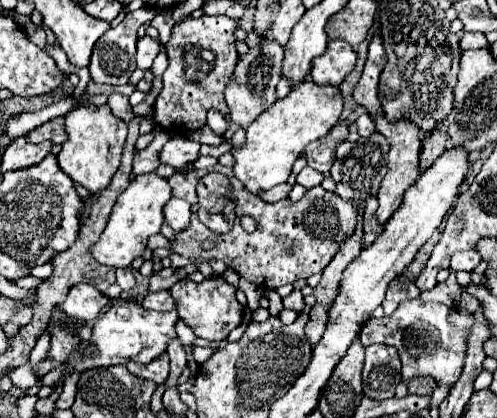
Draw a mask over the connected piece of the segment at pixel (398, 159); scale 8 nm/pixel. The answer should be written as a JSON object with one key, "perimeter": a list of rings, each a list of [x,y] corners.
{"perimeter":[[[378,114],[376,116],[376,132],[380,132],[386,140],[388,140],[388,172],[382,180],[382,186],[378,190],[378,210],[376,210],[376,216],[378,220],[384,224],[400,206],[402,202],[402,196],[406,192],[406,188],[410,188],[410,184],[414,184],[414,180],[418,178],[420,170],[418,170],[418,154],[420,154],[420,130],[418,130],[418,124],[414,124],[410,118],[402,116],[398,120],[388,120],[386,114]]]}

